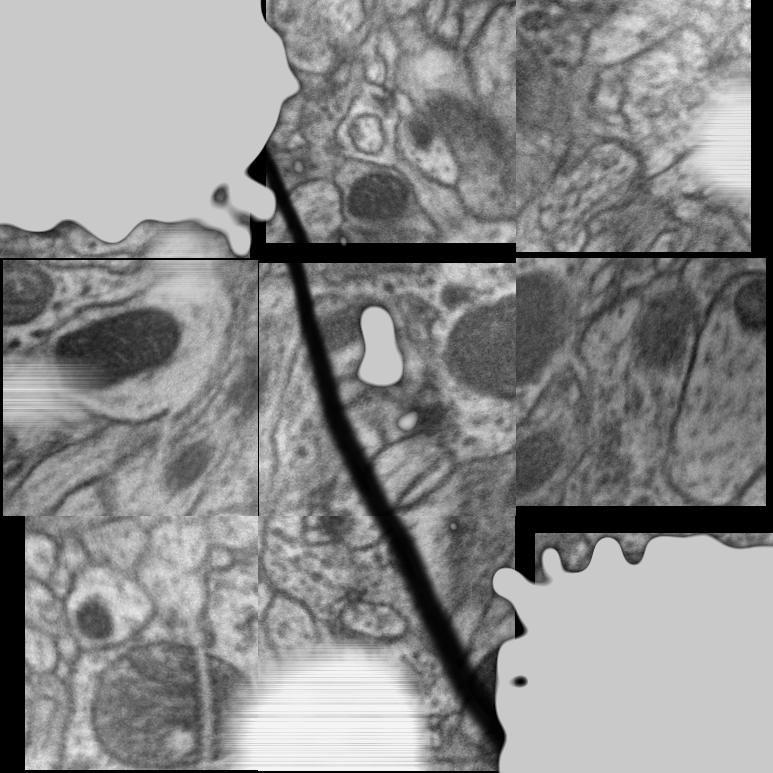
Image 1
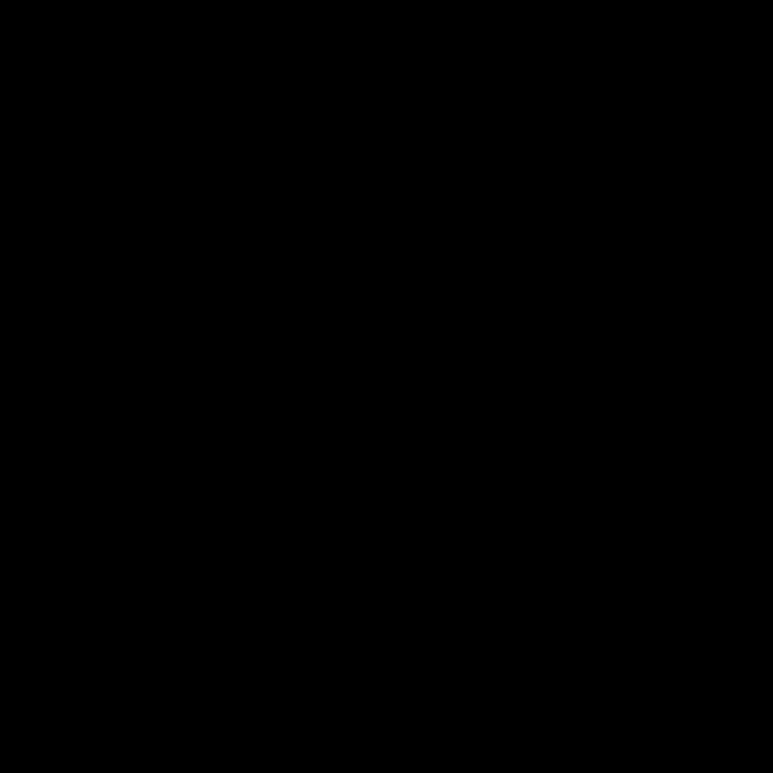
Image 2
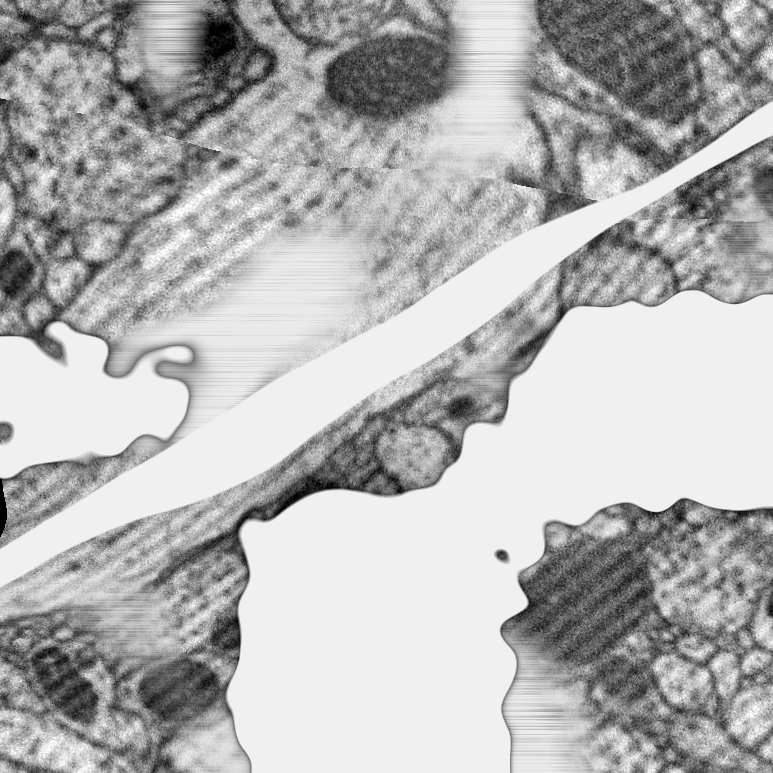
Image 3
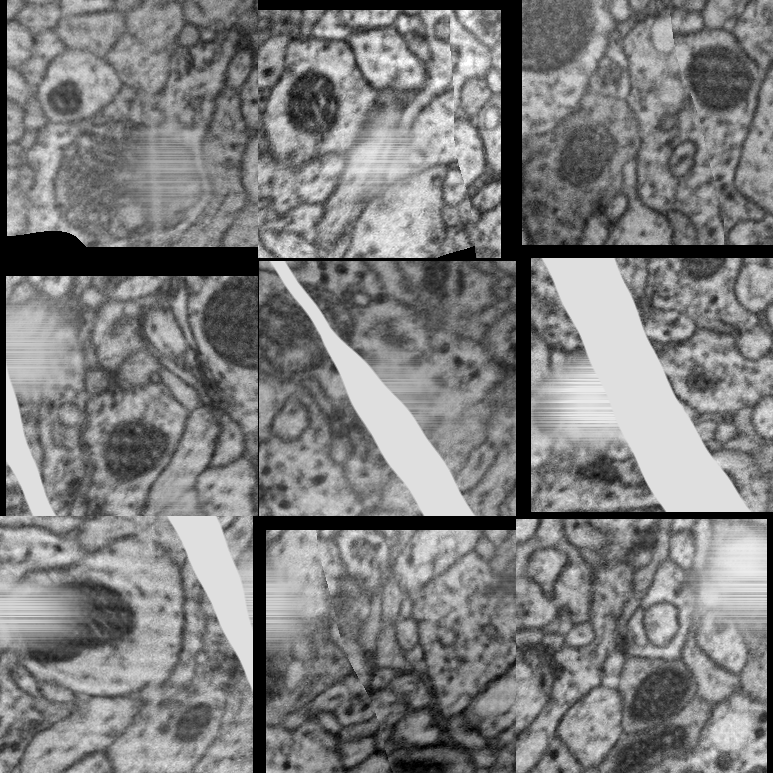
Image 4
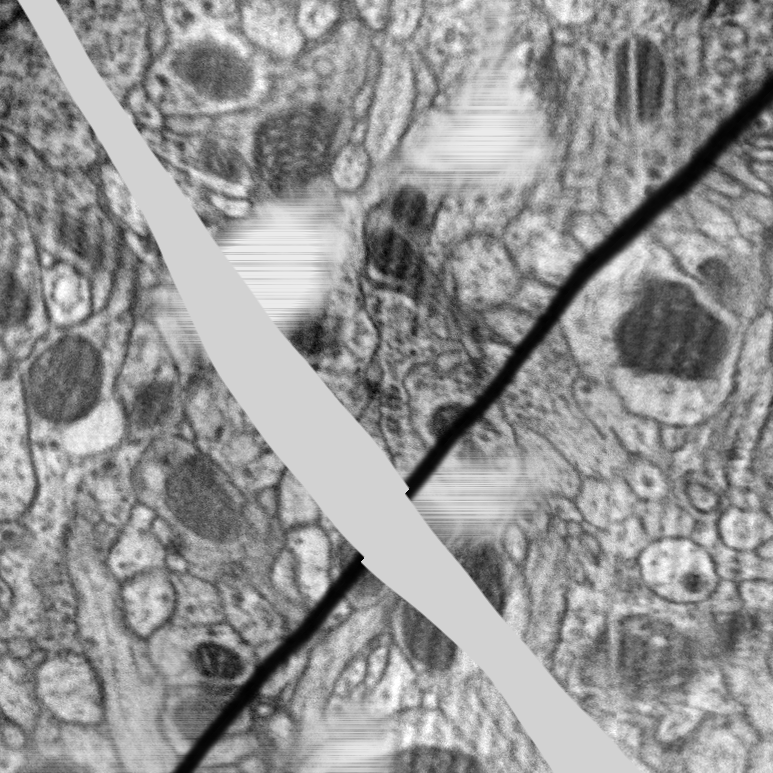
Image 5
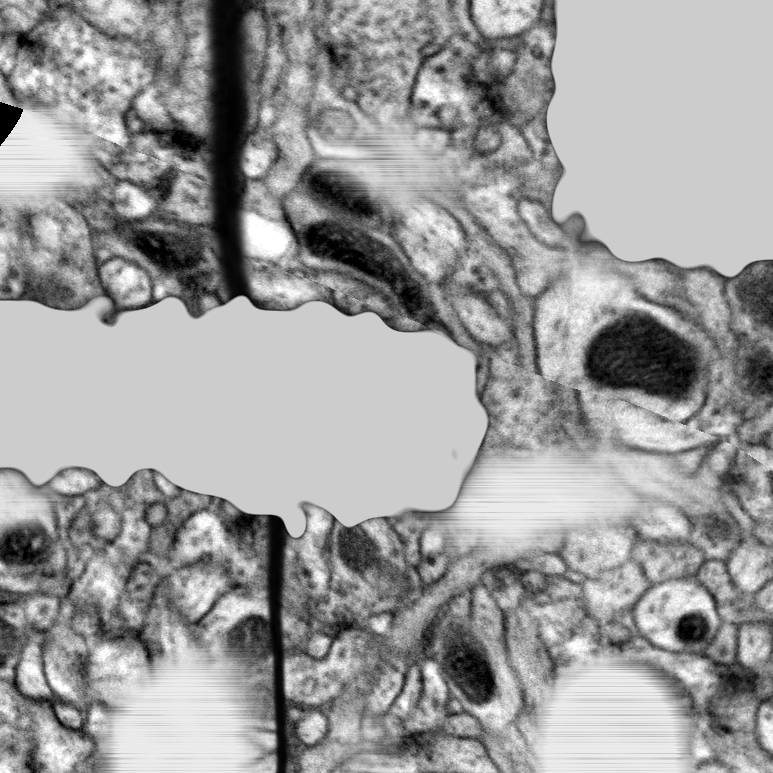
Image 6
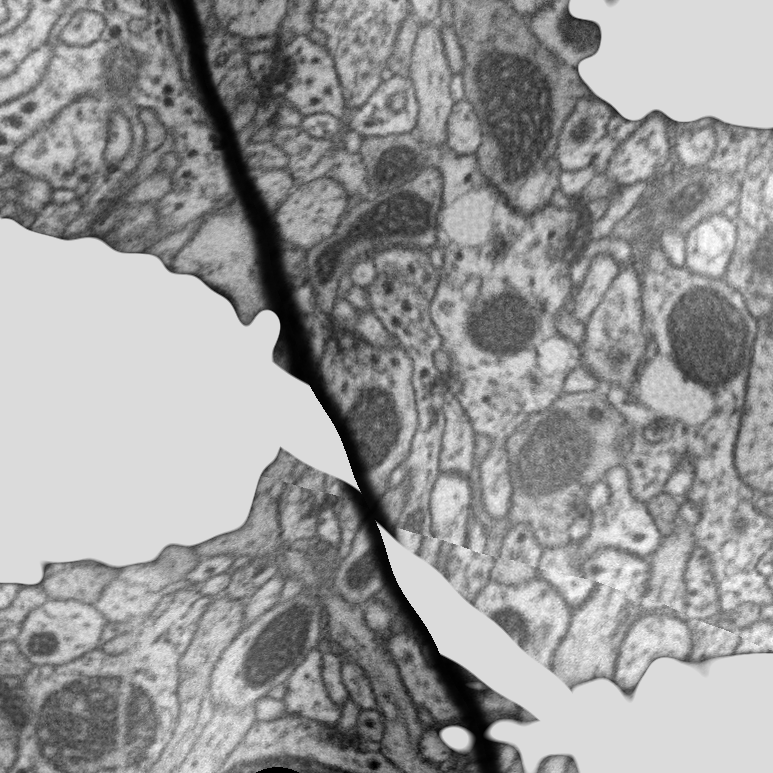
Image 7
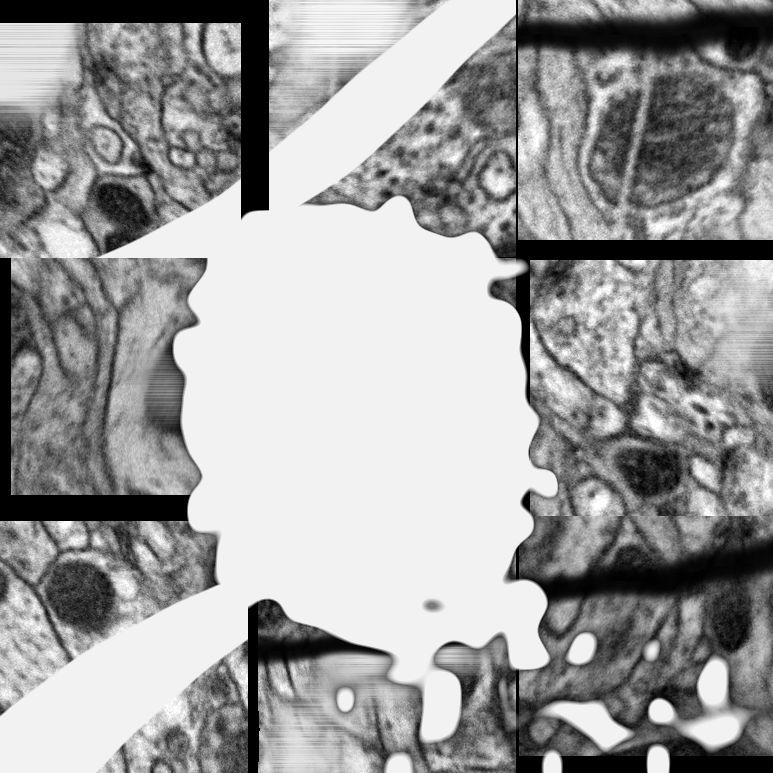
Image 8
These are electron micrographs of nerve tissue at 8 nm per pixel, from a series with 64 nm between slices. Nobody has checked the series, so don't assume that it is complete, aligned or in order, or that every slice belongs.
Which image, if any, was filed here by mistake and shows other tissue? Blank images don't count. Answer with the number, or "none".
3

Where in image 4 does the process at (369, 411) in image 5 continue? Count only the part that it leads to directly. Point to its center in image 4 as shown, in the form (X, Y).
(231, 442)

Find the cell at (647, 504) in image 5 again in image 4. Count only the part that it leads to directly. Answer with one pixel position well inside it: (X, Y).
(94, 33)

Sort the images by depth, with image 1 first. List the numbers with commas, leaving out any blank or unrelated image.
1, 4, 8, 6, 7, 5

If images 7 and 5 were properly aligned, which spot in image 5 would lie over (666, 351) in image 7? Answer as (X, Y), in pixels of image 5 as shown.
(104, 392)

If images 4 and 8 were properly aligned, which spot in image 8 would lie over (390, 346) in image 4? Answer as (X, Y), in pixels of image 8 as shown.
(425, 133)

